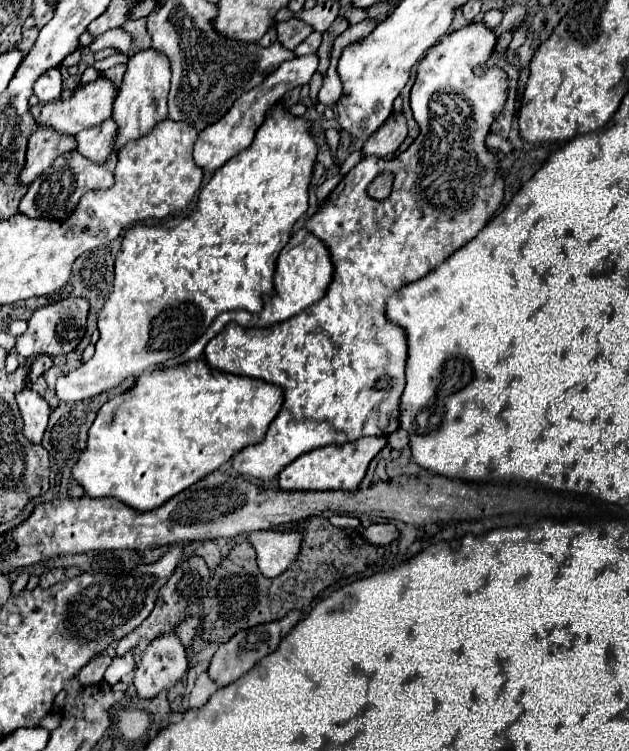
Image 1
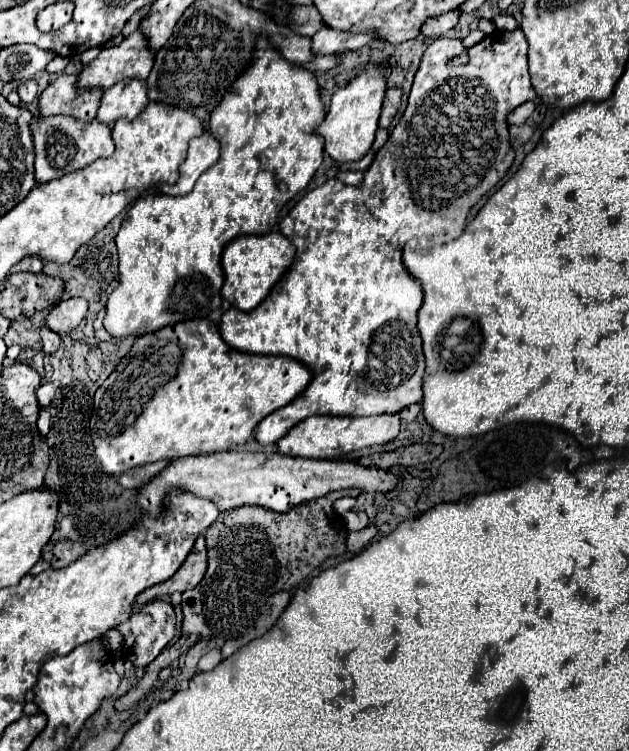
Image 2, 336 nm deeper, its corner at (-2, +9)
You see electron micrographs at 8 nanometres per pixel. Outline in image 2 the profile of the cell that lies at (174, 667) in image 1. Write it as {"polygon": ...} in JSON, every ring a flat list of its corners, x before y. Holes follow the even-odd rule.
{"polygon":[[152,601,140,609,134,611,134,615,120,623,118,625,118,631,122,633,124,637,124,653,126,653,126,659,134,663,134,667,148,667,156,657,158,653,172,641,174,637,174,609,170,603,164,603,164,601]]}

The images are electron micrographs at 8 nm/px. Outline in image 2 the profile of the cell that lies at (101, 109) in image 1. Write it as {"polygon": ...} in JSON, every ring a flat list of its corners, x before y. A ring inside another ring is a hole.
{"polygon":[[134,31,120,45,106,45,92,63,84,65,82,73,78,75,76,85,80,89,86,89,86,91,90,91,90,89,106,91,108,87,112,87,112,85,116,85,120,81,128,81,128,79,136,79,136,77,146,79,150,75,150,71,152,71,152,65,154,65,154,57,148,51,146,37,140,31]]}

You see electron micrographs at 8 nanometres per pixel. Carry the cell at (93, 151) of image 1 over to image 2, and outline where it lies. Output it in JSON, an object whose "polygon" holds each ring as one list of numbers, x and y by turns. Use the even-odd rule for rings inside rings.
{"polygon":[[130,79,116,83,108,91,104,91,96,119,112,127,118,119,136,119,146,109,146,105,146,81]]}

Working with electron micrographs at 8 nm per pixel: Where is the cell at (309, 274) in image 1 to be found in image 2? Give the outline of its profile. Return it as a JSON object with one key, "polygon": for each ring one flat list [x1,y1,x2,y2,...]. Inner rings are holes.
{"polygon":[[278,231,260,237,238,237,230,241,222,253,222,267,226,275,222,297,242,311,256,309,266,299,268,291,272,291,272,287,282,279,282,275,288,273,288,265,292,265,294,259,296,247,292,247,292,243,288,243,288,239,284,239,284,235,280,235]]}

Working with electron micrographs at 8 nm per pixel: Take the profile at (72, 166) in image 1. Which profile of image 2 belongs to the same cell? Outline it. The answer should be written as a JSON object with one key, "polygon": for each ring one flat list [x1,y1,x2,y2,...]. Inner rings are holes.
{"polygon":[[34,115,32,119,32,133,34,133,34,149,36,149,36,181,48,183,52,179,60,179,72,171,80,171,86,165,94,163,100,157,110,157,114,153,114,143,110,137,110,127,100,121,78,121,74,117,54,115,40,119]]}

